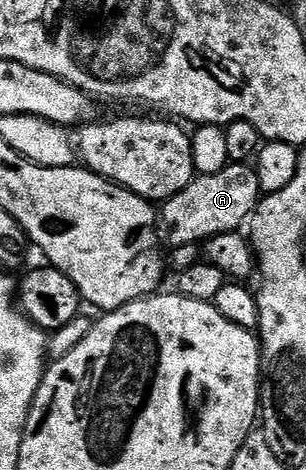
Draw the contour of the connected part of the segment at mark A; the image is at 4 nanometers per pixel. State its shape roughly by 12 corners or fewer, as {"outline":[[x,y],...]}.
{"outline":[[231,163],[161,202],[170,249],[241,230],[257,209],[257,168]]}

